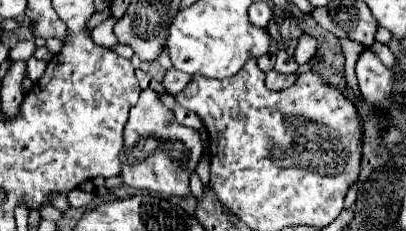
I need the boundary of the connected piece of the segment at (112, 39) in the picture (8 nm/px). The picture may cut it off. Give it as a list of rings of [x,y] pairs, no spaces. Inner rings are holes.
[[[116,20],[102,22],[100,26],[96,26],[96,28],[92,30],[92,34],[90,34],[90,36],[92,36],[94,44],[104,46],[104,48],[110,48],[110,46],[114,46],[114,44],[116,44],[116,36],[114,36],[114,32],[112,32],[114,22],[116,22]]]

